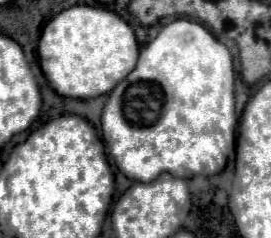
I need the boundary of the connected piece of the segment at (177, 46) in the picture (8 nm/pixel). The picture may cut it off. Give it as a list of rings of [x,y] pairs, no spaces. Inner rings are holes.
[[[180,18],[166,24],[152,42],[141,46],[134,72],[108,94],[102,110],[102,138],[105,152],[130,180],[152,182],[164,172],[174,174],[174,178],[214,176],[226,166],[228,154],[235,149],[237,123],[234,68],[228,48],[202,24]]]

